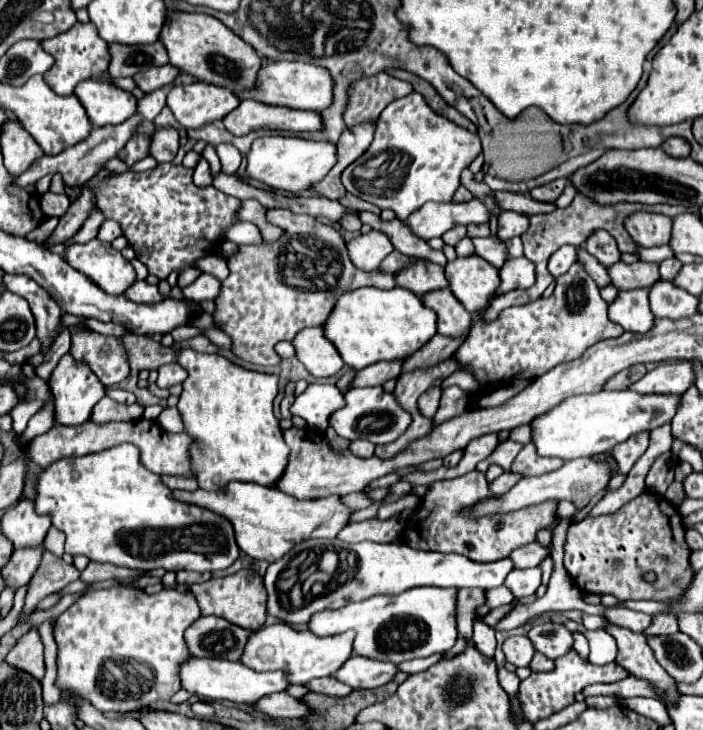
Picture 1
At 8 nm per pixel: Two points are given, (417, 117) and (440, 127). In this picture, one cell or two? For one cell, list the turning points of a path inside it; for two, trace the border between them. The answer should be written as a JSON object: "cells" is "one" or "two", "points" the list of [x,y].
{"cells":"one","points":[[426,136]]}

